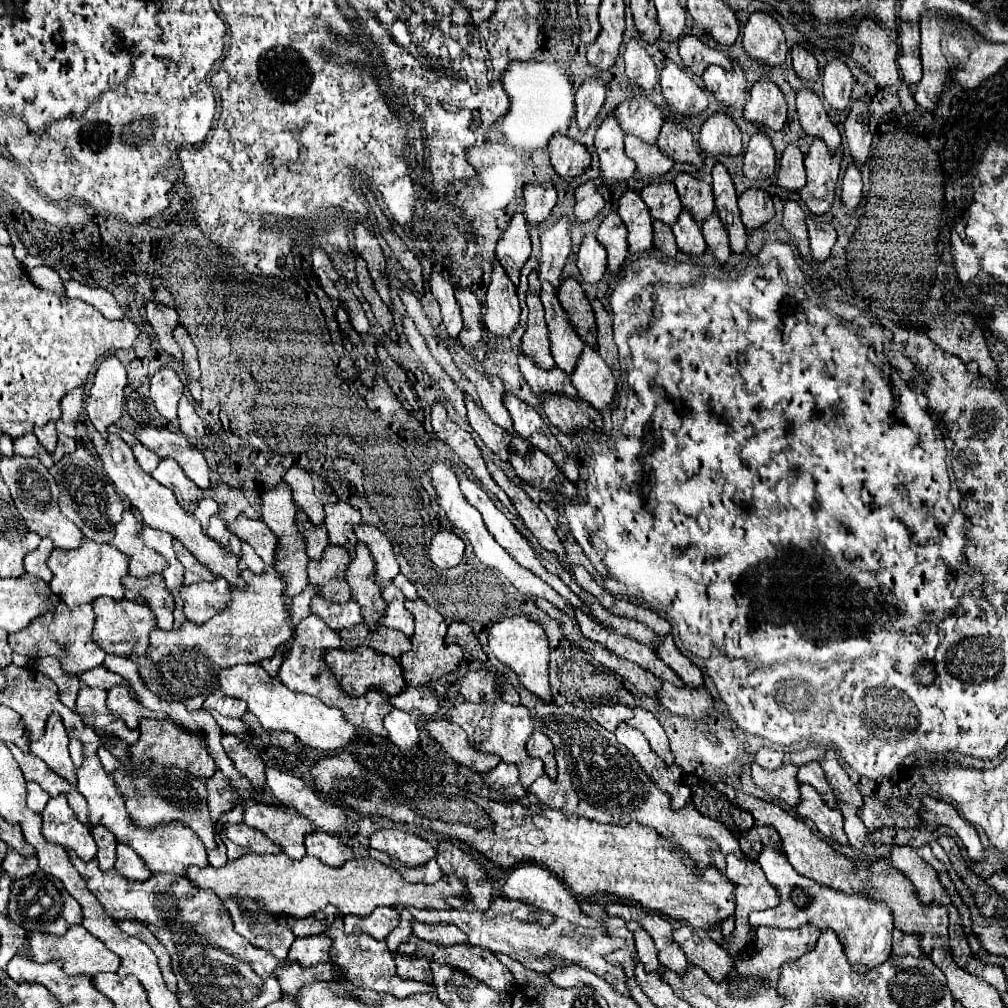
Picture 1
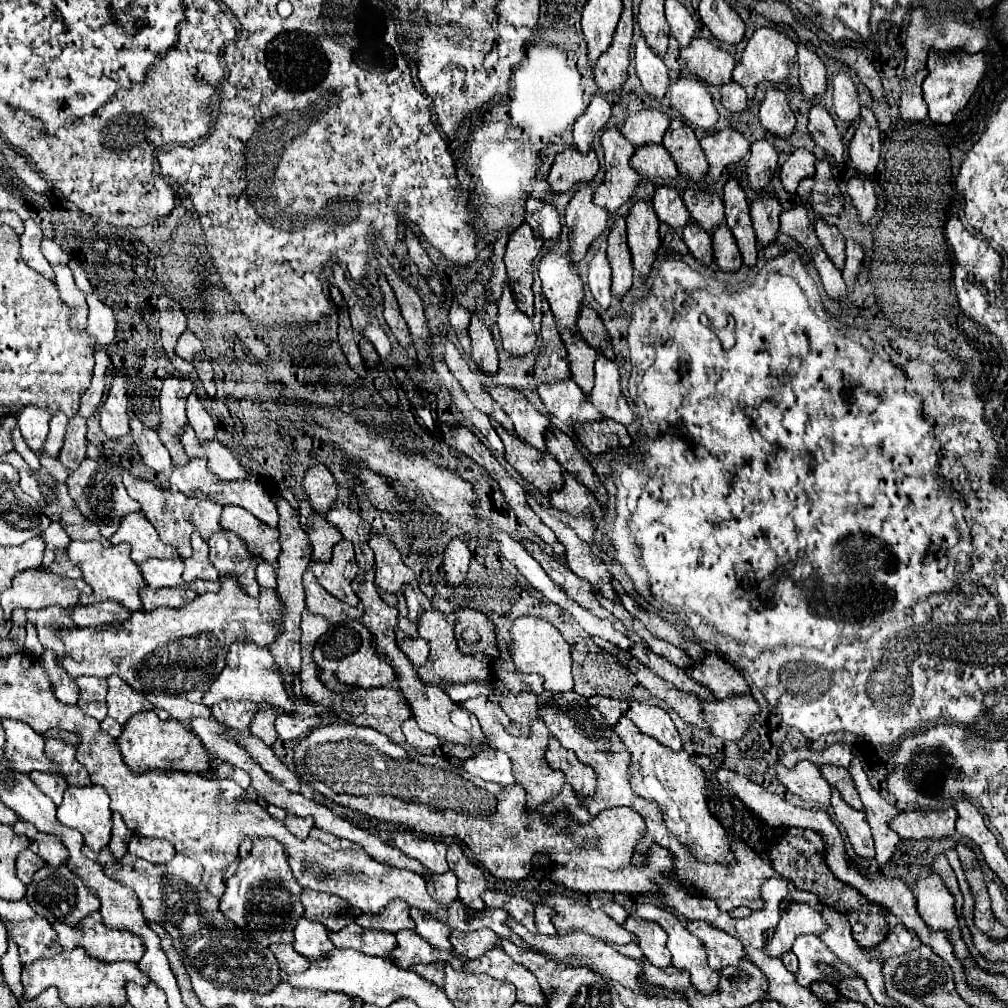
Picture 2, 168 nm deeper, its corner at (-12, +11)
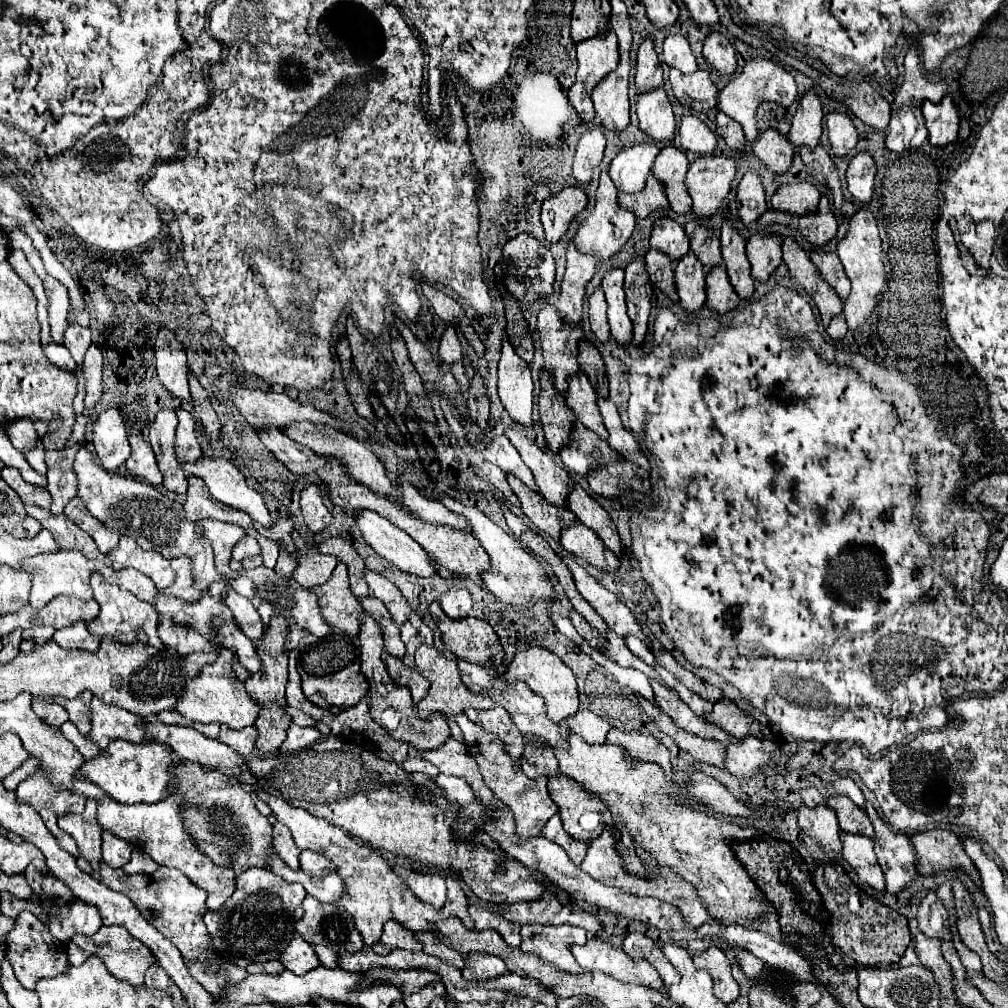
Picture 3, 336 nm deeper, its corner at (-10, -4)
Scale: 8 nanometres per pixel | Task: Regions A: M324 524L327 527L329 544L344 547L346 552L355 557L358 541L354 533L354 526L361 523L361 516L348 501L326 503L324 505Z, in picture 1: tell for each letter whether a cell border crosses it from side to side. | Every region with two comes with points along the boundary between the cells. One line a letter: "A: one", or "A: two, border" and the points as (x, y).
A: one

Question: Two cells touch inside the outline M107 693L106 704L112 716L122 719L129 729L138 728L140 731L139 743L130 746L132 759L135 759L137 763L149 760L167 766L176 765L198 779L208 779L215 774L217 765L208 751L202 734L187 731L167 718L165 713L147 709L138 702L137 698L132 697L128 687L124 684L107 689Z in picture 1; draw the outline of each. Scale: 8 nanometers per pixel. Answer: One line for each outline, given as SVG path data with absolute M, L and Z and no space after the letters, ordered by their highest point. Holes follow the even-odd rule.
M124 684L116 685L107 689L106 704L111 711L112 716L122 719L129 729L139 727L140 720L144 718L153 718L164 720L167 718L165 713L151 711L139 703L137 698L132 697L128 687Z
M164 718L164 720L141 719L138 729L140 731L139 743L130 746L132 759L135 759L137 763L149 760L167 766L176 765L198 779L208 779L217 771L217 765L208 751L206 740L202 734L187 731L169 718Z

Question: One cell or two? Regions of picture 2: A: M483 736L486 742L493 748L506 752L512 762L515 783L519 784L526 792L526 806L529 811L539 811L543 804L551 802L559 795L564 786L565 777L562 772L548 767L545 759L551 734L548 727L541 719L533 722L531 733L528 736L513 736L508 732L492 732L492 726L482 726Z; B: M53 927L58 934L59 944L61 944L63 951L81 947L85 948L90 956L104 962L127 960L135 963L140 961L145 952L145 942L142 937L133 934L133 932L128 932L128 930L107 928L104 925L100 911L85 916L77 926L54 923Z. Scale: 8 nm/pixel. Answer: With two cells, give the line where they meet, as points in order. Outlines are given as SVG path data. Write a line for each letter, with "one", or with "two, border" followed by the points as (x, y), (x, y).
A: one
B: one

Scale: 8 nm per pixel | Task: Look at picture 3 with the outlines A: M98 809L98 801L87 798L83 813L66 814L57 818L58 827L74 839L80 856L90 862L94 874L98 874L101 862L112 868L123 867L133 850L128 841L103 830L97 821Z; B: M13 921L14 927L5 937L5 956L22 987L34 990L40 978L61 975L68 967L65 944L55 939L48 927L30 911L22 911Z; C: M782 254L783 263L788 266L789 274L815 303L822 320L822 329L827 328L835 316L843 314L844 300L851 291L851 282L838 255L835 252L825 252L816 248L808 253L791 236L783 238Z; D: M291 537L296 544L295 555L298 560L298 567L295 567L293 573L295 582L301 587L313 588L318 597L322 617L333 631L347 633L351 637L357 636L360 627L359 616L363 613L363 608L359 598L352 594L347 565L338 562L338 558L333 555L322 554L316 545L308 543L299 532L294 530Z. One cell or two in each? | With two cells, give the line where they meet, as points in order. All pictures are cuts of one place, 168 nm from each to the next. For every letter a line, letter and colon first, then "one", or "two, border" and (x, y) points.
A: two, border (103, 830), (100, 835), (102, 839), (100, 848), (103, 861)
B: one
C: two, border (809, 253), (809, 258), (817, 268), (818, 274), (843, 300)
D: two, border (338, 562), (326, 582), (312, 587)

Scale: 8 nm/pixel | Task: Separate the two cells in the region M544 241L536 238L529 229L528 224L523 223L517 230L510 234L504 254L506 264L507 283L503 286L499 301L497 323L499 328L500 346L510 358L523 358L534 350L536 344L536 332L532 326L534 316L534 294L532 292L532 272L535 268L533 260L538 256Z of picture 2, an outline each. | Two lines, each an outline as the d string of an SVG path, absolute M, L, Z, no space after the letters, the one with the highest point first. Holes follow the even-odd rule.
M523 223L510 234L504 254L507 284L520 312L530 319L534 316L534 294L532 292L533 260L538 256L544 241L536 238Z
M507 283L503 288L497 314L500 346L510 358L523 358L534 350L536 344L533 320L518 310Z

